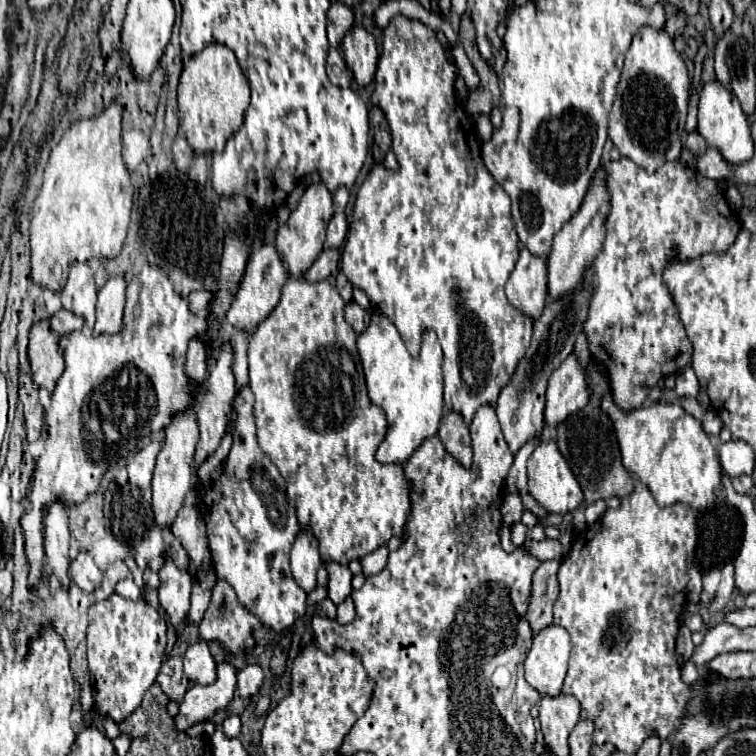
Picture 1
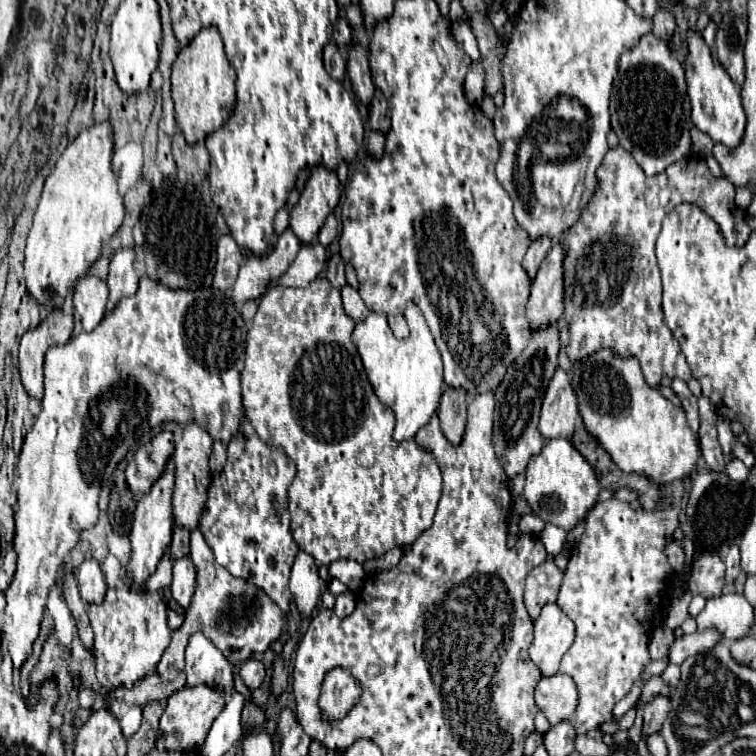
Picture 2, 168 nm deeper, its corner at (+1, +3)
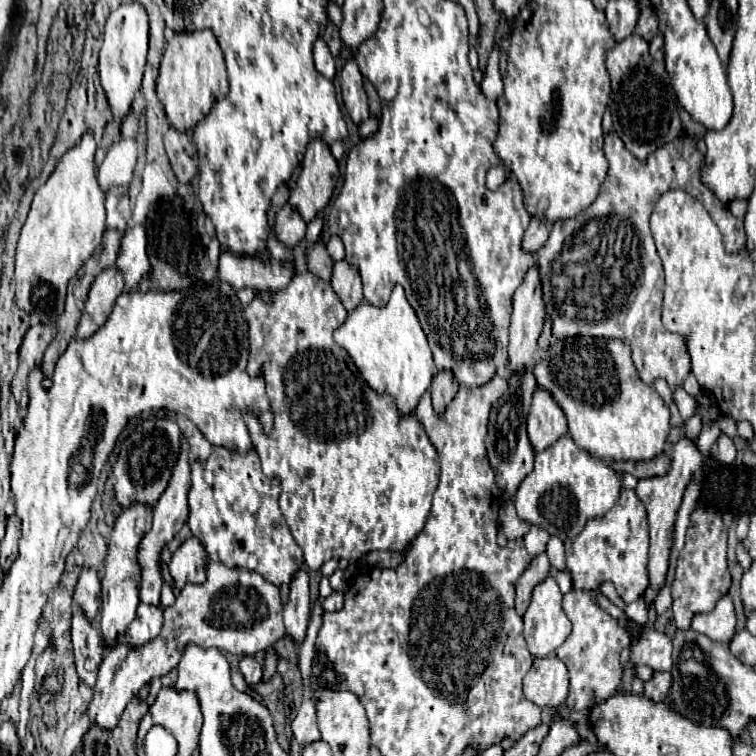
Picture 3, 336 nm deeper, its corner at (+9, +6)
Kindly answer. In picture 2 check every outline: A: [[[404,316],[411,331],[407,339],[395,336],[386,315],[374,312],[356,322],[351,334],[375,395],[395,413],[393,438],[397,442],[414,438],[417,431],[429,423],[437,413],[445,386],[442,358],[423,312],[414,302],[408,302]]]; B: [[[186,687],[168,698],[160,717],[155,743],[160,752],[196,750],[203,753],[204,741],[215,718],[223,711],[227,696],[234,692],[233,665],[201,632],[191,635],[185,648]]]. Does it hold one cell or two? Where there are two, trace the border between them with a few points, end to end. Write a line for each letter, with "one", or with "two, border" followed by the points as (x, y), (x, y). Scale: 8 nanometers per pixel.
A: one
B: two, border (186, 687), (205, 684), (212, 688), (217, 688), (227, 695)

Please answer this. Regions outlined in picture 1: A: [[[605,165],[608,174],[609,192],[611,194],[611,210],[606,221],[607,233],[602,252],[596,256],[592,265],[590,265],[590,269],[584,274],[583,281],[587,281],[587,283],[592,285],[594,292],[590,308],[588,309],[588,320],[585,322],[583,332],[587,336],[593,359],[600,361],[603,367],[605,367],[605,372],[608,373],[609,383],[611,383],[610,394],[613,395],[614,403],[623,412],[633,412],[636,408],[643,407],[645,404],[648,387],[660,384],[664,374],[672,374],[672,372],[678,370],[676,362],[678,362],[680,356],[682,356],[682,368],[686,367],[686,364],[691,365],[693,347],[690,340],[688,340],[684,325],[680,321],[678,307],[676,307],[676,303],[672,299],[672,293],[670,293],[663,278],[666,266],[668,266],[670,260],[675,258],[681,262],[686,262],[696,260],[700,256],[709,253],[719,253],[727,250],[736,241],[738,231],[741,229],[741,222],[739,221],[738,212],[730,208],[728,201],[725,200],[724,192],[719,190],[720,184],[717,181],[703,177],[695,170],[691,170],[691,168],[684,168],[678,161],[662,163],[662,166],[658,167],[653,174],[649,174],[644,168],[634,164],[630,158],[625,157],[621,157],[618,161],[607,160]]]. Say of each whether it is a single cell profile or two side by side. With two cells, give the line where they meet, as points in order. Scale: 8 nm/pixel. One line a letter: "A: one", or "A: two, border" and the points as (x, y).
A: one

